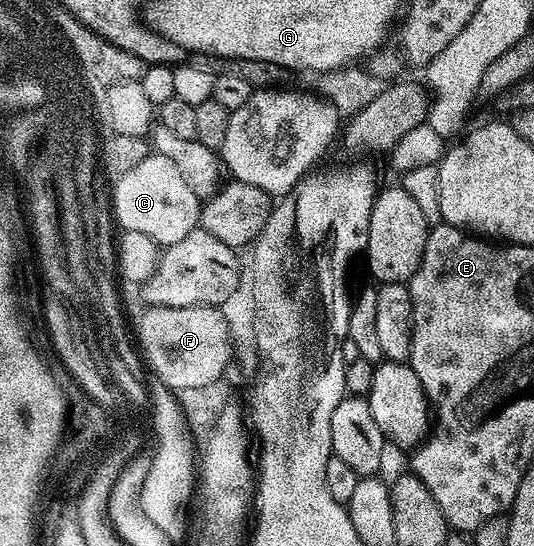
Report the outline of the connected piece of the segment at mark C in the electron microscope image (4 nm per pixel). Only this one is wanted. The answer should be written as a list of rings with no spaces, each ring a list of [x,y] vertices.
[[[150,154],[133,170],[118,177],[114,184],[113,216],[122,231],[137,230],[149,234],[156,244],[166,246],[181,242],[185,234],[200,227],[201,197],[189,190],[189,182],[185,182],[181,170],[177,170],[169,158]]]

